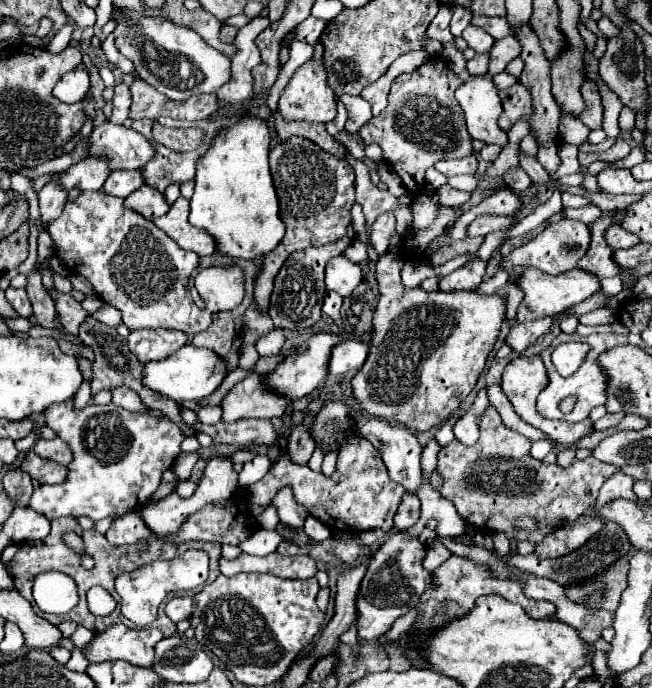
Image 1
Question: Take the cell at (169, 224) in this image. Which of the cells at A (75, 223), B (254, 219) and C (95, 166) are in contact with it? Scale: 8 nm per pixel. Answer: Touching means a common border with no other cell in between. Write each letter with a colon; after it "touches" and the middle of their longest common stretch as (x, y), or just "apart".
A: touches (173, 240)
B: touches (200, 227)
C: apart

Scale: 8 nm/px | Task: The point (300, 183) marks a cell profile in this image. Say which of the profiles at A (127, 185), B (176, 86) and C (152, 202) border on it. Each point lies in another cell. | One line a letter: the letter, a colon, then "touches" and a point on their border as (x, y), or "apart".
A: apart
B: apart
C: apart

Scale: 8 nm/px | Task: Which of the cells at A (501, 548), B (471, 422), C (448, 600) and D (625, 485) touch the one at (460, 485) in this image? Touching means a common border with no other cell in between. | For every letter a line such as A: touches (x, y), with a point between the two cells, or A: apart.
A: touches (501, 532)
B: touches (478, 431)
C: apart
D: touches (602, 483)

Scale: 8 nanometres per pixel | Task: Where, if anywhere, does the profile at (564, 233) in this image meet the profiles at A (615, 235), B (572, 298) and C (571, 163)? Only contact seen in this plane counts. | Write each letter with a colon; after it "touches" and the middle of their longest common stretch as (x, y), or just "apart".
A: apart
B: touches (549, 272)
C: apart

